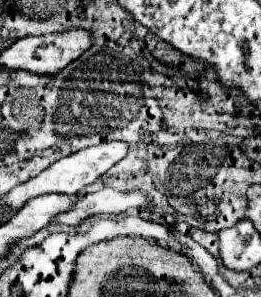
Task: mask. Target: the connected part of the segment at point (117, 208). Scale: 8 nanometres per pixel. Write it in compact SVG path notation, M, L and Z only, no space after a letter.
M103 187L101 191L89 193L85 197L81 197L69 211L63 211L59 215L55 215L55 223L61 225L71 225L77 227L81 225L87 217L95 217L95 215L121 215L127 209L143 209L149 205L149 199L139 193L139 191L131 191L131 193L119 193L111 187Z

